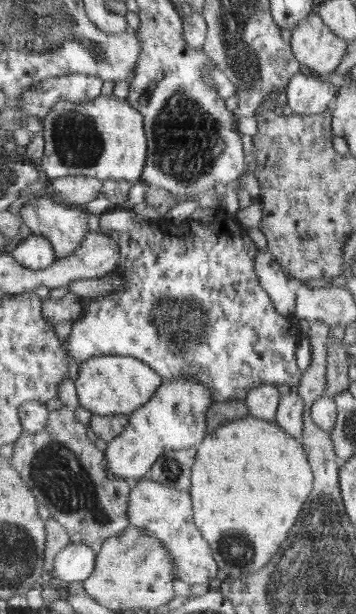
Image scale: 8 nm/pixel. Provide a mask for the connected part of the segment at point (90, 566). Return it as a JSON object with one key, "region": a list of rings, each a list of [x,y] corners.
{"region":[[[71,542],[58,553],[51,573],[62,582],[85,582],[96,566],[98,551],[86,543]]]}

